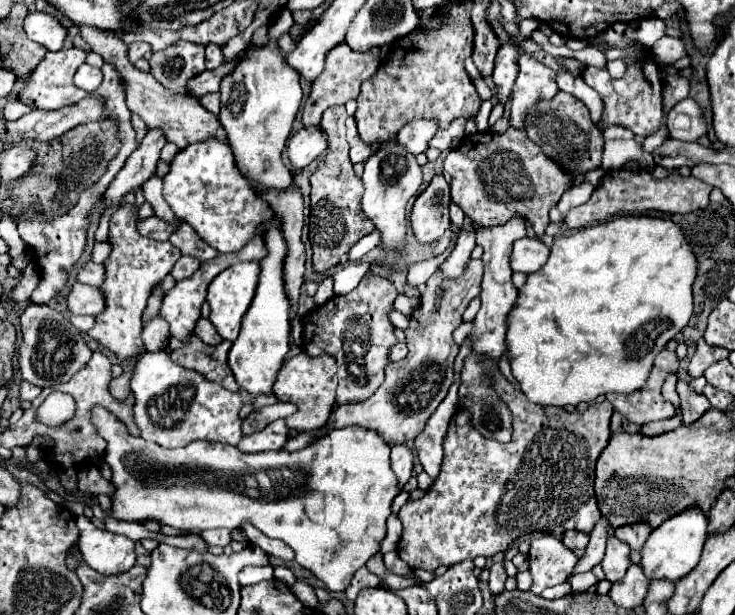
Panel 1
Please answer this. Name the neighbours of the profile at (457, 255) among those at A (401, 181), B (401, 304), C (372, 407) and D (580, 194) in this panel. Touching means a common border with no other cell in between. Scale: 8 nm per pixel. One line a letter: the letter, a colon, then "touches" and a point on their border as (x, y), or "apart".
A: apart
B: apart
C: touches (457, 277)
D: apart

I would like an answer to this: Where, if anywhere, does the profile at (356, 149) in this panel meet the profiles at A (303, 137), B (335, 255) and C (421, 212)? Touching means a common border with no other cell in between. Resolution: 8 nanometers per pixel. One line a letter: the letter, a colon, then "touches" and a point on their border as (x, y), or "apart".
A: apart
B: touches (347, 142)
C: apart

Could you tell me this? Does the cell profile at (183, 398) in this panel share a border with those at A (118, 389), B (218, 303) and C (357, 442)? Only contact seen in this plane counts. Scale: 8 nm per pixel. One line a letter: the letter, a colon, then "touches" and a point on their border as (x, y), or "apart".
A: touches (131, 377)
B: apart
C: touches (188, 444)

